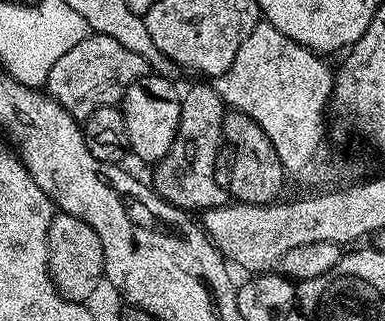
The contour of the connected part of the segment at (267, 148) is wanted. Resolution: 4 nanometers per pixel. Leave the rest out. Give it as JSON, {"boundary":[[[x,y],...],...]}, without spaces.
{"boundary":[[[230,110],[223,121],[221,134],[224,146],[228,150],[229,147],[233,150],[233,160],[229,163],[229,183],[227,179],[227,190],[230,196],[238,203],[250,203],[251,205],[268,205],[278,202],[282,198],[281,190],[285,187],[287,172],[279,161],[279,153],[275,153],[275,145],[267,141],[267,133],[263,133],[263,129],[259,129],[259,125],[255,125],[255,121],[251,121],[251,117],[247,117],[243,112]]]}

